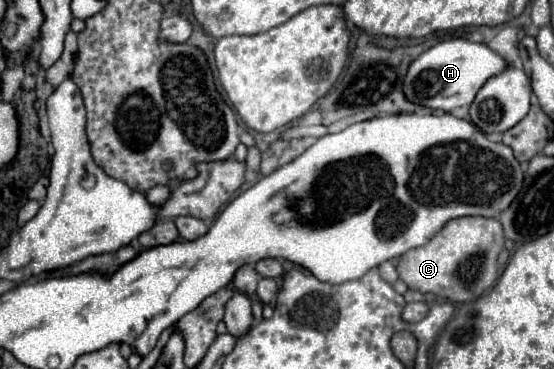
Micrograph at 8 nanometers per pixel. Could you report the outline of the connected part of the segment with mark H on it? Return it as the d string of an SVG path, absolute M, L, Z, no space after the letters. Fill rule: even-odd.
M453 38L447 42L439 42L419 58L415 58L405 76L405 98L413 104L421 104L433 110L451 112L459 106L469 106L473 102L477 90L501 70L507 68L507 62L487 48L485 44L475 44L463 38Z

